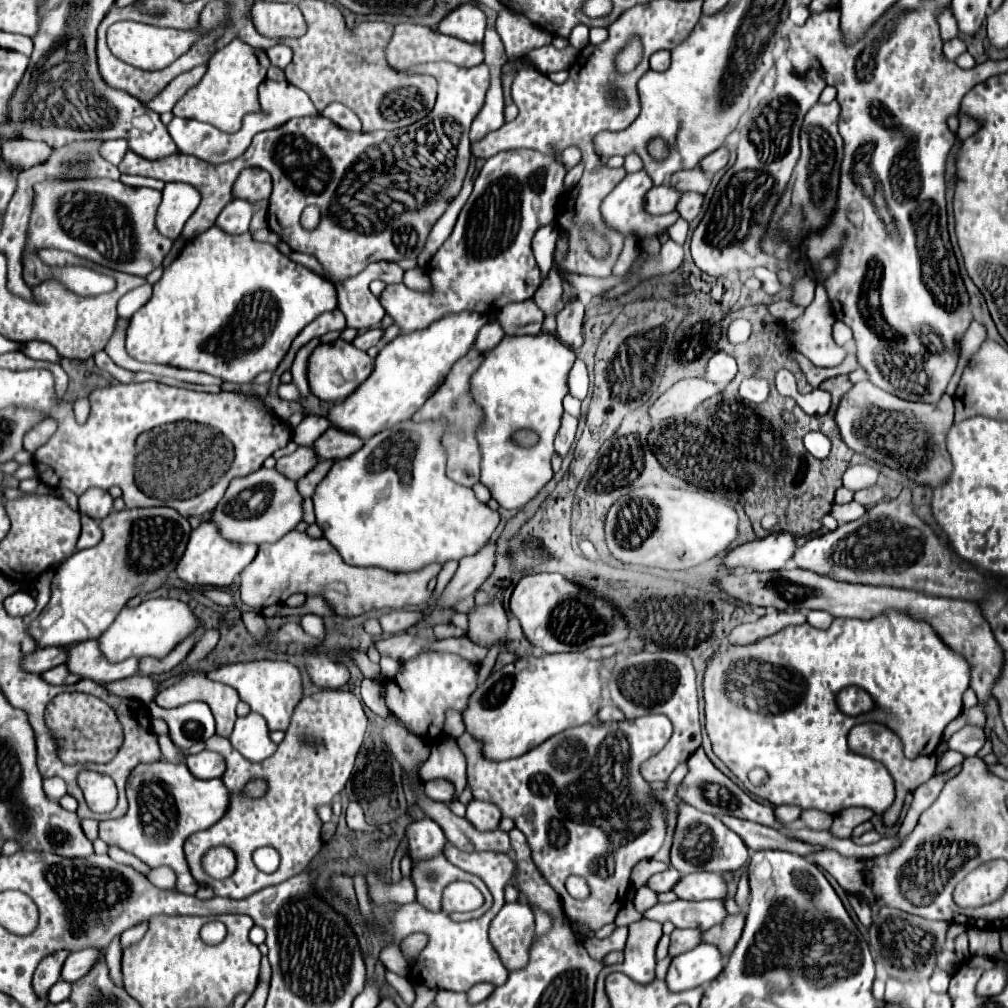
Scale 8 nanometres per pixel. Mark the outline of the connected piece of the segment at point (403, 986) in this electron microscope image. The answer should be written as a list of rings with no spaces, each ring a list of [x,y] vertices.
[[[385,971],[385,977],[387,977],[389,985],[393,985],[397,989],[397,993],[403,997],[403,1001],[407,1003],[407,1007],[411,1007],[411,1003],[415,1001],[415,993],[413,993],[411,983],[405,977],[399,977],[399,975],[391,973],[391,971]]]

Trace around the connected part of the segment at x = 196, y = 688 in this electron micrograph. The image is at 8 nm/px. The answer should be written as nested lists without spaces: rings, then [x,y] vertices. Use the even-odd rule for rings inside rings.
[[[187,673],[179,683],[165,687],[155,701],[165,709],[179,707],[187,701],[203,701],[209,705],[217,721],[217,735],[229,737],[237,719],[235,707],[239,703],[239,695],[233,687],[207,679],[205,673]]]

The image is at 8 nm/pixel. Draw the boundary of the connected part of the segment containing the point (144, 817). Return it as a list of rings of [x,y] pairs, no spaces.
[[[167,761],[137,765],[127,781],[127,799],[129,811],[121,819],[101,821],[99,837],[113,847],[119,847],[127,853],[133,853],[141,861],[147,861],[151,867],[167,865],[177,873],[177,891],[185,895],[195,895],[199,883],[191,877],[183,843],[189,835],[209,829],[215,825],[229,805],[229,793],[223,787],[221,779],[197,779],[189,773],[185,763],[173,765]]]

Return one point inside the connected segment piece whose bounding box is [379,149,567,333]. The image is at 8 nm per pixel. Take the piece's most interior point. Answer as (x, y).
(487, 263)

